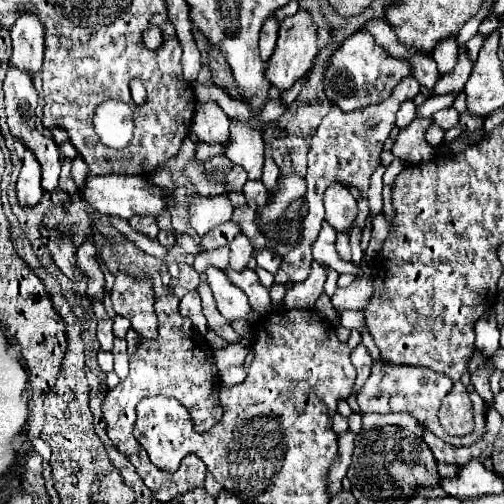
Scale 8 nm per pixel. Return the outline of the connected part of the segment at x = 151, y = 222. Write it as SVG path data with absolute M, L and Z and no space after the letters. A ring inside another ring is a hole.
M136 214L136 216L132 216L128 222L130 222L130 226L132 226L134 230L140 230L142 234L146 234L146 236L150 236L150 238L156 238L158 232L160 232L154 216L150 216L150 214Z

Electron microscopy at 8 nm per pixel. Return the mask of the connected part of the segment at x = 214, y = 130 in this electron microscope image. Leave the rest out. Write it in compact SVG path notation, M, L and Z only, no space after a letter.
M214 102L200 104L192 118L194 132L206 144L226 144L226 140L230 140L228 124L230 124L228 116Z

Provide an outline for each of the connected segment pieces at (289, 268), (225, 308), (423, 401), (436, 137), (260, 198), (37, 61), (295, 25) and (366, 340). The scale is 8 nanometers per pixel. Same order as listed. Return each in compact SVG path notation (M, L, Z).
M406 78L394 88L390 98L386 98L380 104L366 106L366 108L354 110L354 112L342 112L338 106L332 106L332 110L324 116L322 124L318 126L316 134L312 136L312 146L310 146L310 152L308 152L308 172L306 172L308 192L306 192L306 200L308 200L310 210L308 210L308 216L302 222L302 226L304 226L302 238L300 238L300 244L282 258L280 270L274 274L274 284L304 282L310 276L310 266L312 266L312 260L314 260L312 258L312 244L318 238L318 232L322 228L322 196L324 196L324 190L330 184L340 182L344 186L354 186L362 192L362 200L357 201L358 215L356 222L362 229L365 227L365 221L369 215L367 195L370 176L380 164L380 152L384 148L386 138L390 136L390 132L394 128L394 120L396 120L396 112L398 112L400 104L404 100L414 100L414 96L418 96L418 94L420 94L420 82L414 80L414 78Z
M208 268L206 276L208 276L208 284L214 292L220 314L228 322L234 322L238 318L246 318L250 312L250 304L248 304L246 294L240 288L236 288L234 284L230 284L228 278L224 276L224 272L218 268Z
M380 362L370 378L366 380L366 384L362 386L360 394L358 394L358 406L360 410L366 412L374 412L374 414L388 414L388 412L408 412L412 414L416 420L420 420L428 430L432 430L440 440L452 444L452 446L472 446L478 438L484 436L486 432L486 424L484 424L484 410L486 404L484 400L476 394L474 386L470 384L470 374L464 372L462 374L462 384L466 386L466 390L472 394L472 406L474 406L474 430L466 436L450 436L442 430L440 422L438 422L438 408L442 402L442 396L446 396L452 390L452 380L444 374L432 372L428 368L414 368L414 366L392 366L392 364L384 364Z
M433 124L426 131L425 140L430 146L437 147L444 140L444 131L440 127Z
M248 180L243 187L247 206L253 210L265 206L269 200L269 193L261 180Z
M22 14L10 30L12 56L10 66L22 68L36 76L42 70L44 58L44 26L36 16Z
M298 12L290 18L284 18L278 28L278 42L276 50L270 56L266 64L266 80L276 86L280 92L288 90L294 86L294 82L306 78L310 74L310 68L314 66L314 58L318 54L318 44L316 44L316 26L308 12Z
M369 331L363 332L362 336L362 344L366 346L368 352L370 352L370 356L376 360L376 362L380 362L382 360L382 356L380 356L380 352L378 352L378 346L374 343L373 337L369 333Z

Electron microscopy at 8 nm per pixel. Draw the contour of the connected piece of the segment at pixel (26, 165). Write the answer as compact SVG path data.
M26 150L22 170L16 182L16 196L20 206L36 206L42 198L42 186L40 186L40 168L38 160L34 160L34 154Z

